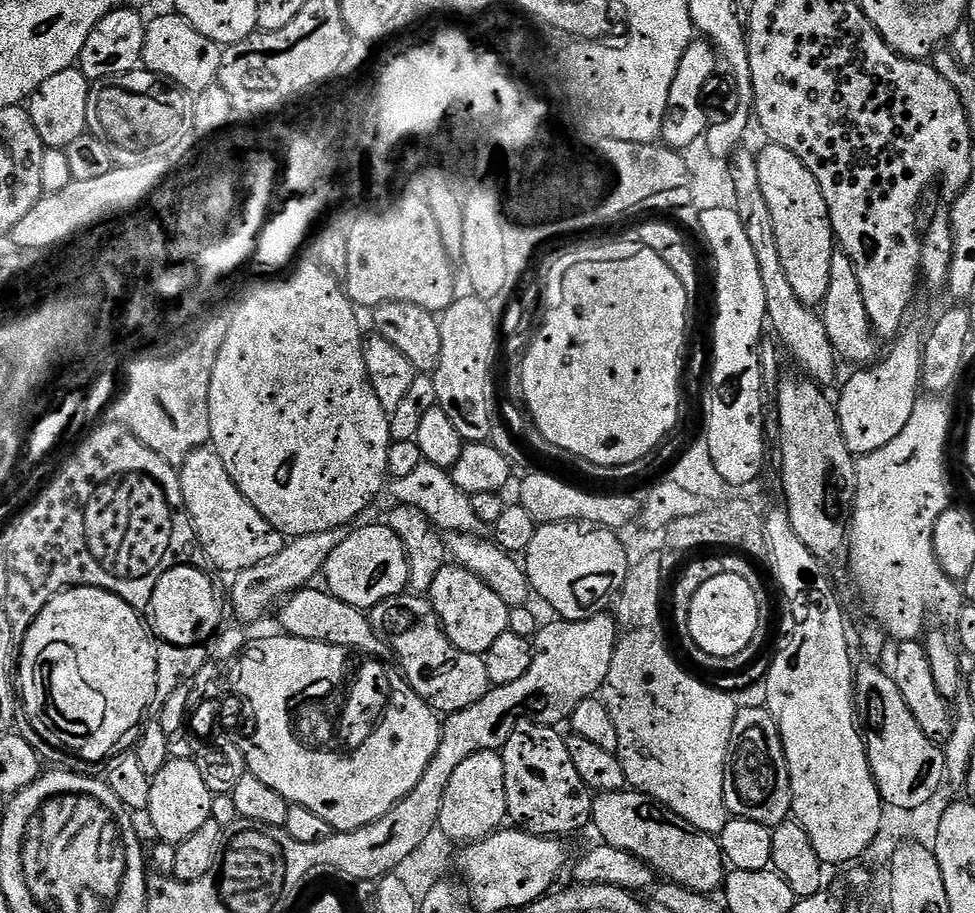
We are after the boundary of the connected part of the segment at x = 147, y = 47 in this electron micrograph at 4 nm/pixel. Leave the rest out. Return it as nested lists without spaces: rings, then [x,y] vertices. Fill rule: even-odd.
[[[156,16],[146,24],[143,67],[149,72],[165,76],[182,86],[187,92],[197,94],[220,79],[221,45],[215,44],[206,34],[198,34],[185,16]]]

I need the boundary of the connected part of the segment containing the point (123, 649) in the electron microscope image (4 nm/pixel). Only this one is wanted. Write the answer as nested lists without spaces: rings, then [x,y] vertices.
[[[69,588],[53,596],[48,605],[41,610],[35,620],[27,625],[28,633],[24,636],[24,644],[18,648],[18,700],[22,705],[22,712],[28,715],[28,720],[32,723],[32,728],[49,744],[52,748],[61,748],[64,752],[73,752],[80,760],[102,760],[107,761],[109,757],[116,754],[125,747],[128,735],[145,723],[149,715],[148,707],[152,704],[152,699],[156,696],[158,689],[158,677],[160,674],[161,657],[156,657],[157,641],[150,631],[149,625],[140,621],[141,613],[130,607],[130,605],[108,592],[105,588]]]

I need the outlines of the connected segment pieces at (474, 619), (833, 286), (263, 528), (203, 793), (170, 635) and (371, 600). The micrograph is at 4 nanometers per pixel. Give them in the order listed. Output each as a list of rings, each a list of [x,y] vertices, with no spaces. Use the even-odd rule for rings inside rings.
[[[449,563],[442,570],[438,570],[438,576],[427,592],[427,597],[432,601],[432,609],[436,612],[436,619],[444,628],[446,638],[458,646],[458,650],[466,650],[466,654],[483,656],[494,646],[497,638],[509,631],[508,607],[482,578],[470,574],[470,570],[461,568],[459,564]]]
[[[837,250],[830,262],[830,286],[826,286],[822,315],[826,334],[830,334],[830,342],[841,361],[849,360],[856,364],[852,366],[875,365],[881,352],[875,344],[877,341],[874,339],[870,314],[866,312],[866,302],[862,298],[862,286],[858,286],[858,270],[854,270],[854,262],[850,262],[842,250]]]
[[[205,446],[191,452],[186,462],[179,465],[178,471],[182,498],[196,531],[199,551],[208,555],[214,567],[235,574],[250,566],[258,566],[278,554],[282,544],[276,541],[277,533],[270,522],[266,522],[266,518],[262,518],[262,514],[258,514],[258,510],[254,510],[254,506],[244,499],[242,490],[238,490],[234,478],[230,478],[222,458],[218,458],[211,447]],[[212,500],[224,501],[212,504]]]
[[[170,758],[158,774],[151,777],[146,788],[148,798],[148,816],[152,819],[152,828],[157,832],[159,839],[166,843],[178,845],[190,834],[212,819],[211,806],[213,794],[210,786],[202,778],[202,770],[198,770],[195,759],[176,760]]]
[[[181,563],[176,567],[172,567],[166,574],[162,574],[158,580],[158,585],[154,588],[154,594],[151,595],[148,612],[152,614],[150,624],[153,633],[162,642],[164,640],[168,644],[186,648],[198,642],[200,644],[210,640],[223,625],[222,616],[224,612],[218,594],[209,576],[196,568],[196,566],[194,564]]]
[[[378,522],[365,528],[353,527],[349,531],[346,542],[330,554],[324,564],[322,580],[325,580],[327,591],[352,608],[370,610],[378,606],[378,602],[386,602],[386,598],[405,595],[408,588],[408,559],[406,550],[390,530],[387,523]]]

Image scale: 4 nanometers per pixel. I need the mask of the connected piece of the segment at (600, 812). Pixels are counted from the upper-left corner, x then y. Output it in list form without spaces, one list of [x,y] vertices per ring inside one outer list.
[[[621,790],[618,792],[600,792],[592,802],[591,827],[596,827],[599,839],[608,844],[611,848],[617,848],[623,852],[628,852],[636,856],[642,862],[649,864],[653,873],[660,872],[665,881],[673,884],[681,884],[684,888],[689,888],[695,892],[712,894],[723,885],[726,875],[726,861],[724,852],[720,848],[720,841],[711,832],[703,832],[690,822],[686,822],[678,814],[674,814],[670,809],[659,804],[658,801],[635,790]]]

